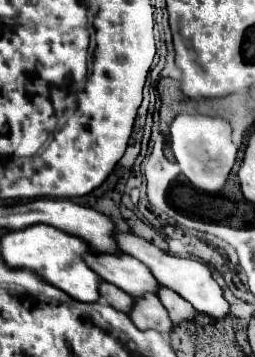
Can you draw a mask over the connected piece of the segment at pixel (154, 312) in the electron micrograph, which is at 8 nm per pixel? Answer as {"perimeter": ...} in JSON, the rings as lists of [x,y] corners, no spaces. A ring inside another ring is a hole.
{"perimeter":[[[143,295],[143,297],[133,297],[133,307],[127,313],[129,319],[135,323],[139,329],[155,329],[159,333],[169,333],[173,323],[167,315],[167,311],[161,307],[159,299],[155,295]]]}

